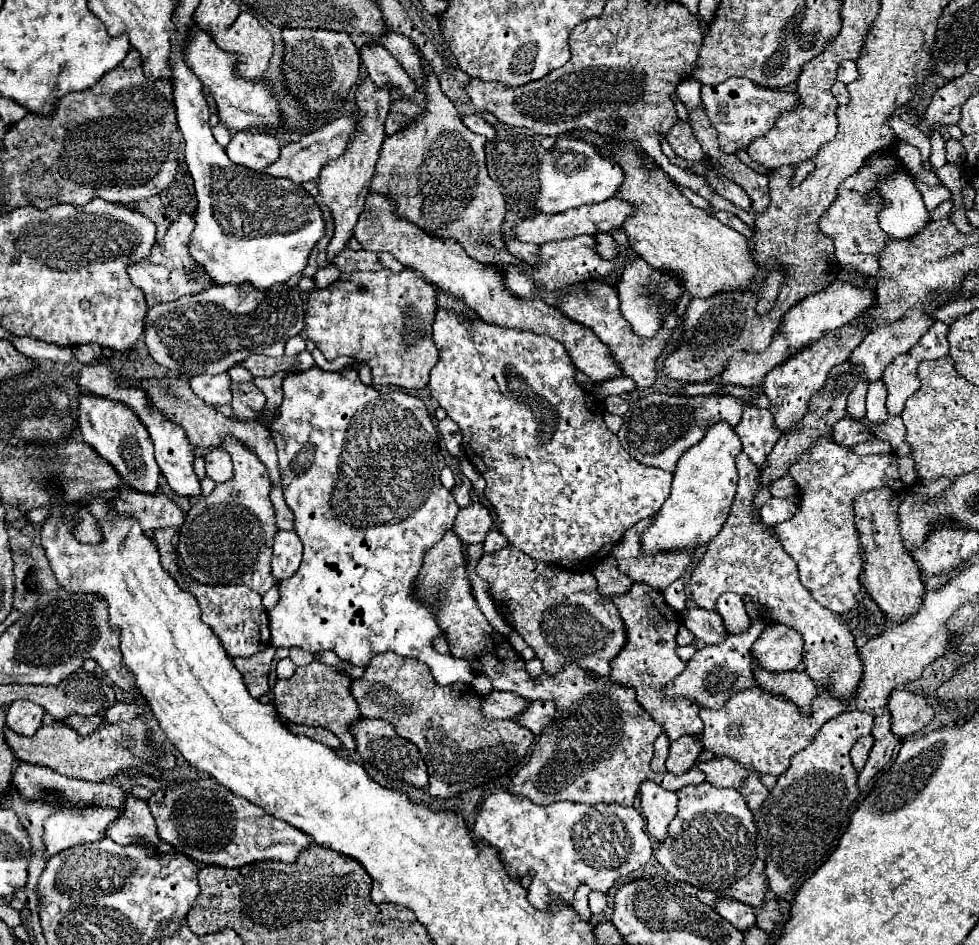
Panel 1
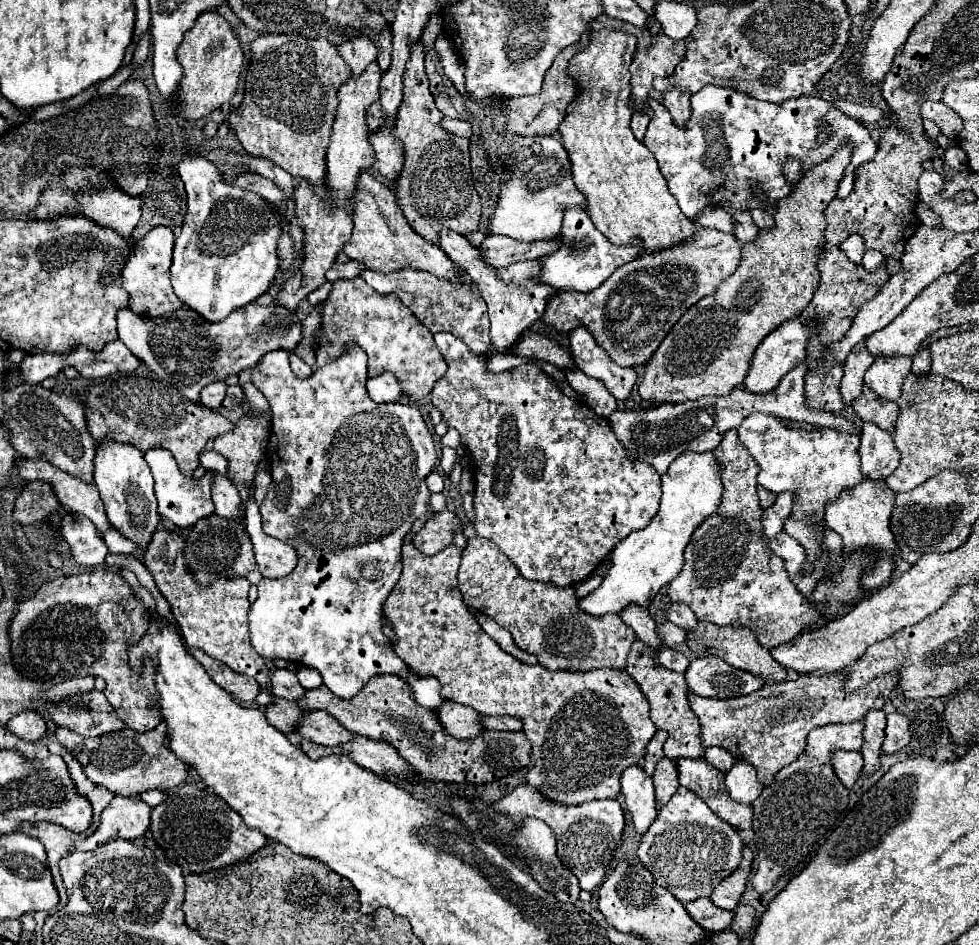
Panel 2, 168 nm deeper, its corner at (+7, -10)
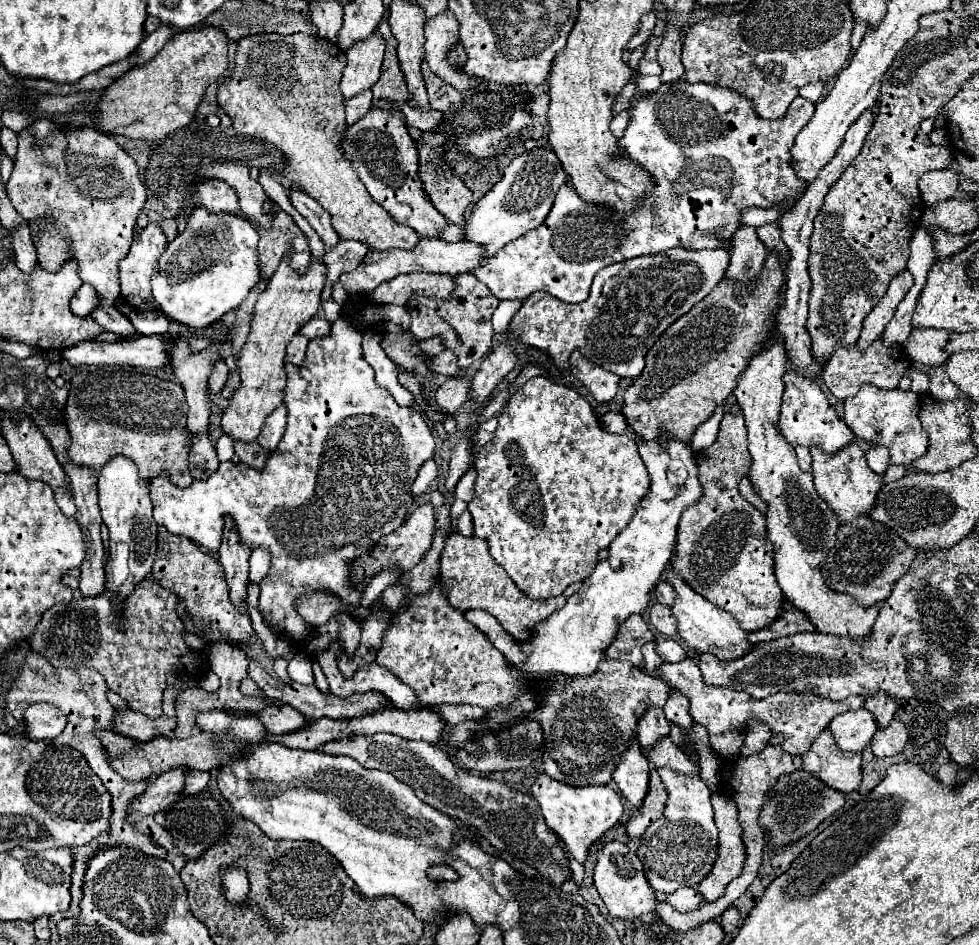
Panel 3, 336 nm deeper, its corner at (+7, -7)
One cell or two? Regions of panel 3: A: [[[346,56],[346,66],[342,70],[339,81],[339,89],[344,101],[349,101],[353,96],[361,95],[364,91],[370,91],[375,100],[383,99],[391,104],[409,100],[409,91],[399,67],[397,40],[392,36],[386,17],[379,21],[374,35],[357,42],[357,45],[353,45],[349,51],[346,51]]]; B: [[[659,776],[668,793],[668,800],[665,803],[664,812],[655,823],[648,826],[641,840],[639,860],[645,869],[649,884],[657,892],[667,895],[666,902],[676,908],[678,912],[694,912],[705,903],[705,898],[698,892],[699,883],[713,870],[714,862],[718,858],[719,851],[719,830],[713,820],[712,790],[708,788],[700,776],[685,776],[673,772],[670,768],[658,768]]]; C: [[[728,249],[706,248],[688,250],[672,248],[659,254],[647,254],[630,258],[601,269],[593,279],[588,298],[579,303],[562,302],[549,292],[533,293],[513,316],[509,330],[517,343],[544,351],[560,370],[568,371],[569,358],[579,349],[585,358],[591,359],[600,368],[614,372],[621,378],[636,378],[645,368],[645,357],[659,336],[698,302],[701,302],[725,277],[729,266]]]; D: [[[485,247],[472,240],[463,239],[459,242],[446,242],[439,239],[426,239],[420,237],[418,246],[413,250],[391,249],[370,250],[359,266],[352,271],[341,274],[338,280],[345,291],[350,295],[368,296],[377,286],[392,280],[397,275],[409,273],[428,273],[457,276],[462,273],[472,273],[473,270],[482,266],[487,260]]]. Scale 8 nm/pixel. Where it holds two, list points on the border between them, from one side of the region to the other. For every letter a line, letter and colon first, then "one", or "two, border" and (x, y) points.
A: two, border (376, 30), (385, 42), (385, 49), (380, 67), (380, 75), (370, 90)
B: two, border (697, 889), (687, 886), (680, 887), (667, 895)
C: one
D: one

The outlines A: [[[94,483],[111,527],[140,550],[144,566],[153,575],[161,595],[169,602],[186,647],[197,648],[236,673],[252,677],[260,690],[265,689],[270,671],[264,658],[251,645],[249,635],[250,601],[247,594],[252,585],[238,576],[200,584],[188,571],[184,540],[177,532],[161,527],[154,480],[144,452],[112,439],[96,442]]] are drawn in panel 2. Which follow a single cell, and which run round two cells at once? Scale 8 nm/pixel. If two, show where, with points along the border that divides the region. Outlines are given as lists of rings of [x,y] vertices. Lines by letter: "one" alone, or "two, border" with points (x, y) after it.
A: two, border (160, 527), (154, 532), (142, 554)

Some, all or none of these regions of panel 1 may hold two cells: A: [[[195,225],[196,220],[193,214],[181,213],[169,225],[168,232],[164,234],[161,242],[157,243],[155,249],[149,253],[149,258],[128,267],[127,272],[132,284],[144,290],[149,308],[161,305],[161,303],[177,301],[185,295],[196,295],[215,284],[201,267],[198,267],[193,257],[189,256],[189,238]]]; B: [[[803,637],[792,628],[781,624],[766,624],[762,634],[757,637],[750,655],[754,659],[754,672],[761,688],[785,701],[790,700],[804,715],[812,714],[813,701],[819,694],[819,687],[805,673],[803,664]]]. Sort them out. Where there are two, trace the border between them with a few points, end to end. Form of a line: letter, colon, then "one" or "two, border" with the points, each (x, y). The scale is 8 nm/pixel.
A: one
B: two, border (756, 665), (770, 672), (802, 668)

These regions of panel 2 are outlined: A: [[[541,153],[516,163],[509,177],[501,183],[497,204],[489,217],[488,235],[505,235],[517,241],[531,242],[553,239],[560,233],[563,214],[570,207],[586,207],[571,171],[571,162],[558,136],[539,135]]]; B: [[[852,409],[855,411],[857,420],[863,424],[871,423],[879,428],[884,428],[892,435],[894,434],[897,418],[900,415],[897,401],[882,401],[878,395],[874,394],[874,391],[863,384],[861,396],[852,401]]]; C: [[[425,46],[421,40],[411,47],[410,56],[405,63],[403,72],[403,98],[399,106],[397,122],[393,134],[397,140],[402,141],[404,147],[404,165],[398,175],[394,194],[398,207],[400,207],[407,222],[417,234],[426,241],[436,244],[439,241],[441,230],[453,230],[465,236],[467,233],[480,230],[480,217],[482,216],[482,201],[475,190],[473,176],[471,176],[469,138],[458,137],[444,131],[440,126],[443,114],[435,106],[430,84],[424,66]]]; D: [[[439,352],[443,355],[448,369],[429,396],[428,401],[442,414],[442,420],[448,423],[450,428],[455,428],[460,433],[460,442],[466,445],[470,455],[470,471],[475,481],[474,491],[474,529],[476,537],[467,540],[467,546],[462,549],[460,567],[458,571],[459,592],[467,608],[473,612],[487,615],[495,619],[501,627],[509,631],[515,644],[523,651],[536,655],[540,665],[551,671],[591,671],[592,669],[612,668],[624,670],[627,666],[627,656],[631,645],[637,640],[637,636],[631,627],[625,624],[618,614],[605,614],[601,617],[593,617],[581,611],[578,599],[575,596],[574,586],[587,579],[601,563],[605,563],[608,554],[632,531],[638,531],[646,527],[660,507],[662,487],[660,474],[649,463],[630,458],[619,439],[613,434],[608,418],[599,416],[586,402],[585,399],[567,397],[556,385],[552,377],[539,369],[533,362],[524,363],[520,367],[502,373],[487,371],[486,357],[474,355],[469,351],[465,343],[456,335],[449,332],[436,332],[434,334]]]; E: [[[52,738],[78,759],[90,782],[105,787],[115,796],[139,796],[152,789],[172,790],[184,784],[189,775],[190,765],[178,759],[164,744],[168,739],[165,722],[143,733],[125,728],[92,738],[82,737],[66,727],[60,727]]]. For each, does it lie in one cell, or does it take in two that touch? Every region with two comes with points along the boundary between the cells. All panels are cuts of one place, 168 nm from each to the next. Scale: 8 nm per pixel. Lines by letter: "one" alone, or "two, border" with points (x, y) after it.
A: one
B: one
C: one
D: two, border (477, 536), (490, 538), (526, 578), (550, 582), (556, 586), (573, 587)
E: one

